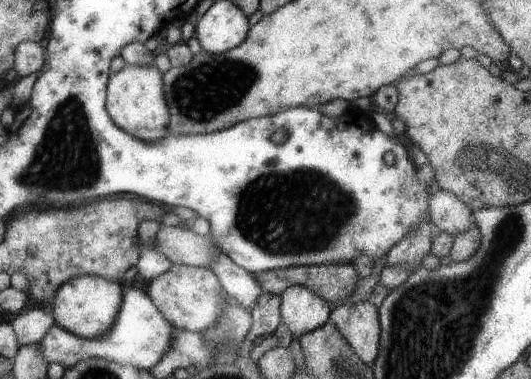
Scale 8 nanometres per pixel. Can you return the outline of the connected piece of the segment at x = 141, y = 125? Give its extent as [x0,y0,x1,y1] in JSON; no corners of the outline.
[106,64,170,142]

